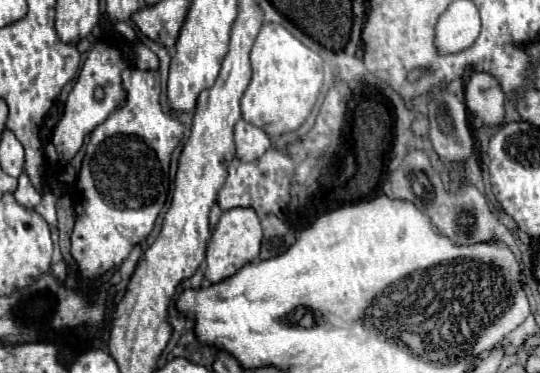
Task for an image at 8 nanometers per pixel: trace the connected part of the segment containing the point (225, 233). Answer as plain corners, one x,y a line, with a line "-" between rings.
232,208
224,210
220,216
220,222
216,224
212,238
206,248
206,272
204,276
218,284
230,276
234,276
242,266
248,262
254,262
260,254
260,242
262,242
262,226
252,208

